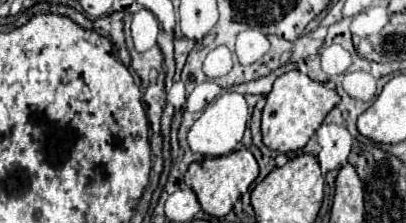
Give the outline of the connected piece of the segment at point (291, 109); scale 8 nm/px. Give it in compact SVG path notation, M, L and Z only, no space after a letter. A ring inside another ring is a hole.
M288 71L280 75L272 91L266 95L266 105L262 109L262 139L268 149L274 151L298 151L302 149L308 139L316 133L316 129L322 125L326 113L336 107L340 101L338 93L334 89L328 89L324 83L312 81L308 75L300 71Z

